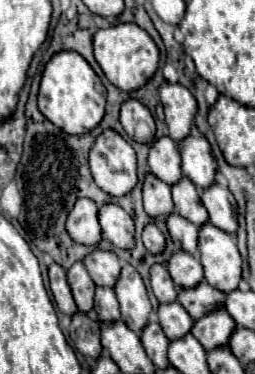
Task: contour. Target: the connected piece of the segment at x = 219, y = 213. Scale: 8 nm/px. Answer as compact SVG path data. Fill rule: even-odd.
M213 182L209 188L201 190L201 202L209 212L209 222L229 234L237 230L237 216L235 216L235 198L227 186Z

